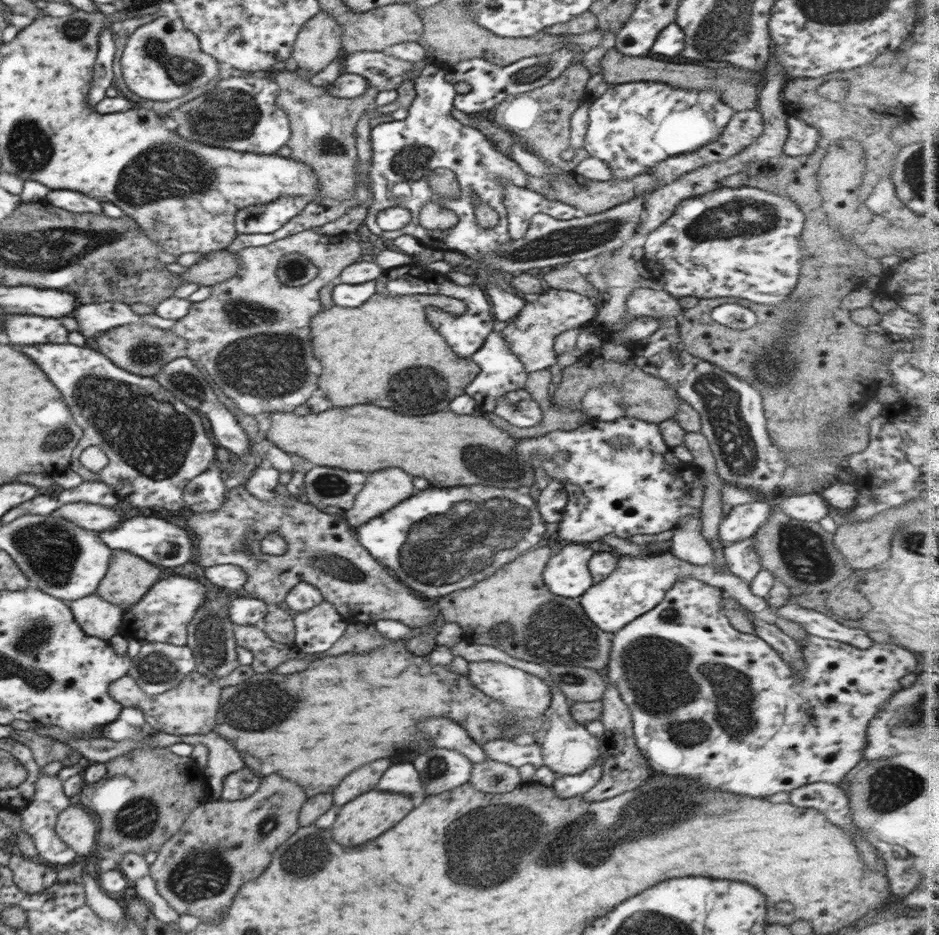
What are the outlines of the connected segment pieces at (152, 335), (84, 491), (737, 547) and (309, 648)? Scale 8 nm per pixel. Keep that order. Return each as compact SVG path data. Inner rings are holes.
M131 323L103 331L96 335L90 344L121 370L144 377L155 376L158 370L171 360L185 356L187 350L187 342L183 341L183 338L175 336L167 329L151 327L145 323Z
M83 481L71 489L63 489L56 498L59 505L67 503L101 504L109 507L119 503L115 493L103 483Z
M753 536L727 544L722 553L729 572L738 576L745 584L749 585L750 580L761 570Z
M322 600L309 610L293 614L292 646L305 654L325 652L346 629L347 622L330 602Z

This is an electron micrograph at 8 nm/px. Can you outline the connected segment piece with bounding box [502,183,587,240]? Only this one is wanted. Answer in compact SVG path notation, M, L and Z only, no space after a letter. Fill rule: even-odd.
M511 183L502 188L502 203L511 240L519 240L525 234L529 219L537 213L546 214L555 220L569 220L587 215L564 202L547 200L536 192Z

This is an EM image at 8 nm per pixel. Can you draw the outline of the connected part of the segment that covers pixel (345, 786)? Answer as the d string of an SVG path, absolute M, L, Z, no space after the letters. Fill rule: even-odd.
M381 758L381 760L375 760L375 762L369 762L365 766L361 766L359 770L353 770L351 774L347 774L347 778L343 778L337 788L333 790L332 804L345 804L349 802L351 798L371 790L379 776L383 774L383 770L389 766L389 760Z

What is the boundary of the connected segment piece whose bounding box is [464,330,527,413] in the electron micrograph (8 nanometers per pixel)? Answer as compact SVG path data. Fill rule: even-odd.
M494 330L485 337L485 342L471 357L471 361L479 367L479 372L467 383L464 393L475 401L475 406L482 412L492 412L494 402L498 396L505 392L516 391L524 388L524 380L527 372L523 370L523 365L519 363L517 357L511 354L507 343L499 332Z

